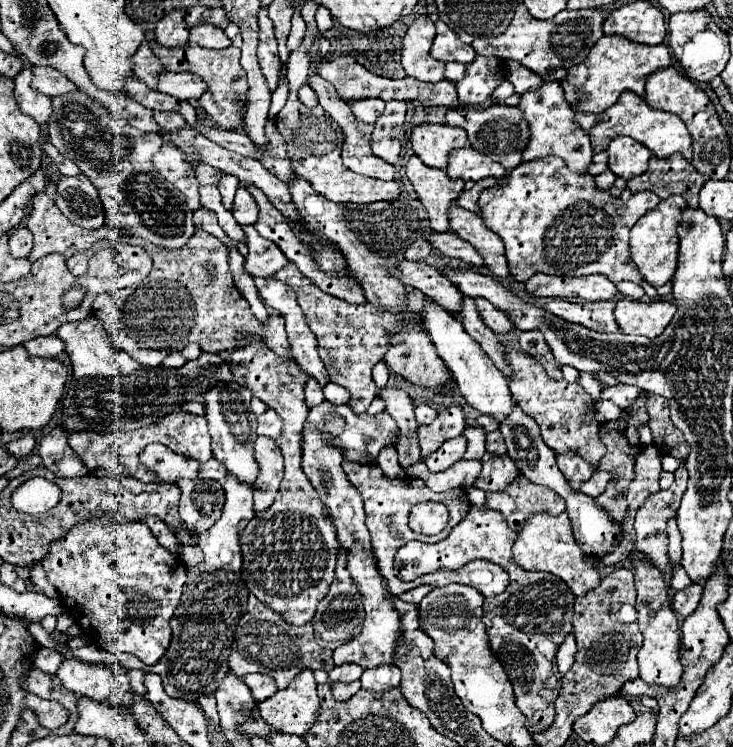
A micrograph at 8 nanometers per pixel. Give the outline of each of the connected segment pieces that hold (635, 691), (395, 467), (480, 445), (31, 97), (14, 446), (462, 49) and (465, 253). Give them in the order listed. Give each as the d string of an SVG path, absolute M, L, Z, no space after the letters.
M637 677L637 679L631 679L631 681L627 681L627 683L623 685L621 695L635 695L635 697L651 695L651 697L655 697L655 687L653 687L653 685L647 685L645 681L641 681L641 679Z
M385 445L385 449L381 449L379 457L377 457L377 463L379 467L383 469L383 473L389 477L389 479L397 479L397 477L405 477L405 471L403 467L399 465L397 461L397 451L393 445Z
M469 427L463 433L467 437L467 453L465 459L481 459L485 455L485 433L483 429Z
M27 67L15 77L15 99L27 115L31 115L39 125L45 125L51 115L51 99L31 89L31 77L33 73Z
M25 433L21 439L11 441L11 443L7 445L7 451L9 451L11 455L15 455L17 459L23 459L23 457L31 455L33 449L35 449L35 439L33 439L31 433Z
M437 21L437 37L433 41L433 47L431 47L431 55L439 61L457 61L457 63L471 63L475 61L477 53L471 45L465 45L459 41L459 37L443 23L443 21Z
M447 231L447 233L429 233L427 241L447 257L465 261L473 267L485 267L485 263L481 261L481 255L467 241L463 241L461 237L457 237L451 231Z

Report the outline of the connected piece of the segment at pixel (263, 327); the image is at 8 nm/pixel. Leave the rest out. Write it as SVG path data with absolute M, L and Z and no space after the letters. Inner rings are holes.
M199 229L183 249L169 251L169 249L151 247L149 255L153 259L153 271L145 277L145 283L141 283L137 287L127 287L115 295L99 295L93 303L92 313L103 321L105 331L109 335L109 341L113 343L115 349L125 351L127 355L131 355L135 361L139 361L145 367L157 367L165 357L159 353L181 351L185 347L185 343L191 343L191 341L199 343L205 353L221 353L221 351L229 351L229 349L239 347L239 341L245 337L259 335L271 351L275 351L283 357L291 355L283 317L273 315L265 323L259 323L255 319L249 303L245 301L245 297L239 293L239 289L233 283L229 263L227 263L229 251L217 237ZM207 263L215 265L215 273L213 273L215 279L213 281L209 281L209 271L205 269Z

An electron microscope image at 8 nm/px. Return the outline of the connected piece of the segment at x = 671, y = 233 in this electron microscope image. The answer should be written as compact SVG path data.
M673 195L657 205L657 209L645 213L633 229L631 229L631 259L635 261L639 273L647 283L653 287L665 285L673 275L677 267L677 251L679 251L679 237L677 237L677 225L681 221L681 211L687 207L685 199L679 195Z

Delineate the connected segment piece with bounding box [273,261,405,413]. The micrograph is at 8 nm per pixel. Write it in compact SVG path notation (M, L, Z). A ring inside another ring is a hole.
M291 261L283 269L279 269L273 279L287 283L295 291L299 307L303 309L311 331L317 335L319 355L325 361L331 383L337 383L351 393L349 405L355 413L365 413L377 395L377 387L371 379L371 369L377 361L385 357L389 347L389 335L401 333L401 329L405 329L401 313L389 313L389 309L375 309L375 305L369 303L353 305L333 295L327 295L317 285L313 285L313 281L309 281Z

